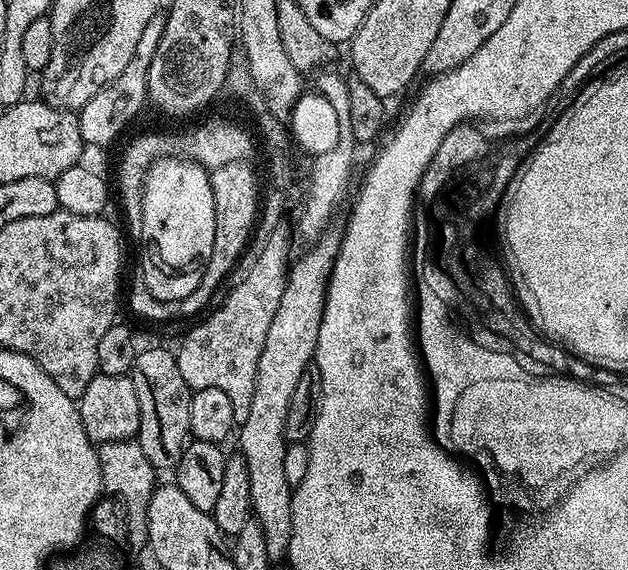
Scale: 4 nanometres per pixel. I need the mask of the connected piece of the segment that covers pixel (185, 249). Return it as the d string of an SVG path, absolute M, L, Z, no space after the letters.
M164 155L153 161L142 182L140 214L140 273L144 276L147 296L157 302L186 299L202 283L210 251L214 251L214 191L209 170L179 155Z

